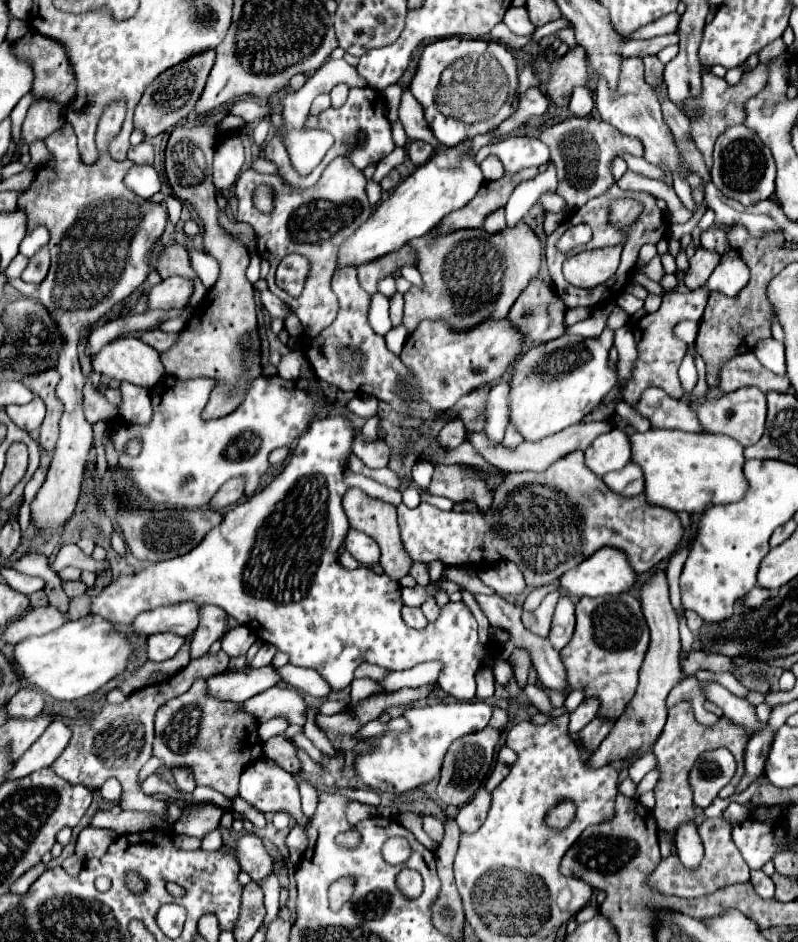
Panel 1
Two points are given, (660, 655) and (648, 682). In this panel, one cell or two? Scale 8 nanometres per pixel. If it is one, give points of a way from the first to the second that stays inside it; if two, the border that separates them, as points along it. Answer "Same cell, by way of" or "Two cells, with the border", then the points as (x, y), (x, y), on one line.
Same cell, by way of (660, 669)

